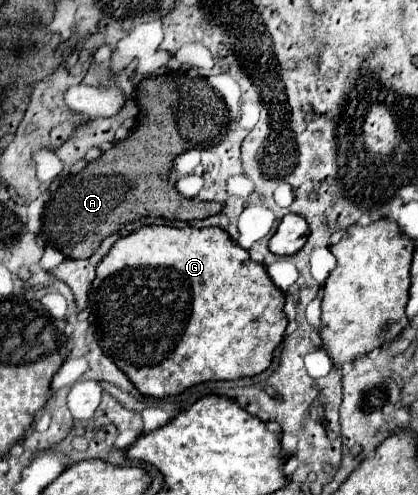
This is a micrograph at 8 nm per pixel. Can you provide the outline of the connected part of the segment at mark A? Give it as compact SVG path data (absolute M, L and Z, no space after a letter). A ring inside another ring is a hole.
M167 72L165 76L143 80L137 90L139 96L135 100L139 104L141 114L131 136L117 142L111 150L103 152L103 156L91 162L83 172L69 176L65 182L61 182L45 206L43 236L47 244L59 248L63 254L67 254L67 258L89 258L107 236L125 228L125 224L145 216L155 216L165 220L201 220L219 214L223 208L223 204L193 204L193 200L181 196L175 190L175 184L169 180L169 174L173 172L173 160L181 152L213 142L215 138L225 134L229 110L223 98L209 86L207 80L191 78L187 72L185 74Z

